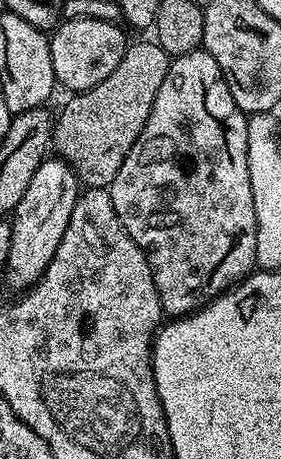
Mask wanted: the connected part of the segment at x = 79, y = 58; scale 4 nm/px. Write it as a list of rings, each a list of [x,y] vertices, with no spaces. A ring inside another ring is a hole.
[[[65,20],[52,31],[49,47],[58,83],[69,92],[90,90],[95,84],[107,80],[123,60],[127,39],[126,31],[117,22],[107,20]]]

